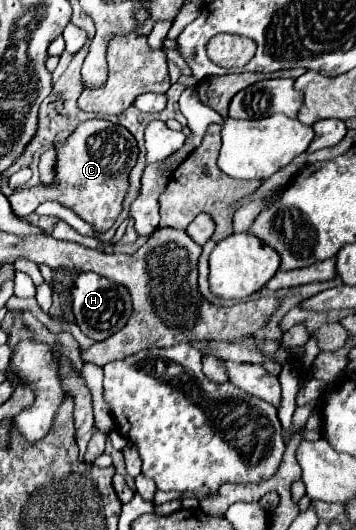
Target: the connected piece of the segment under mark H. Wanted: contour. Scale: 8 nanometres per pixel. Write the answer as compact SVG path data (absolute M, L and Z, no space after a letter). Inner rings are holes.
M83 272L77 276L75 284L71 286L71 298L73 298L73 314L77 320L77 326L85 336L89 336L95 342L105 340L115 332L119 332L127 324L129 316L133 314L129 290L95 272Z

